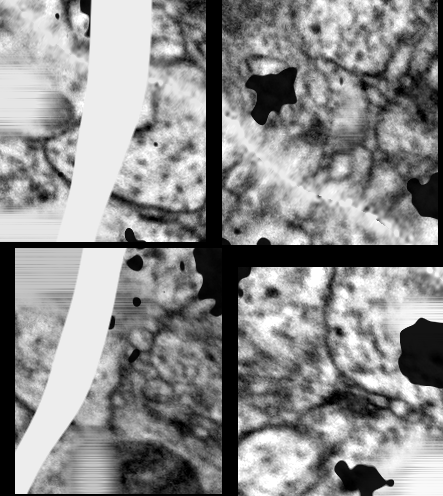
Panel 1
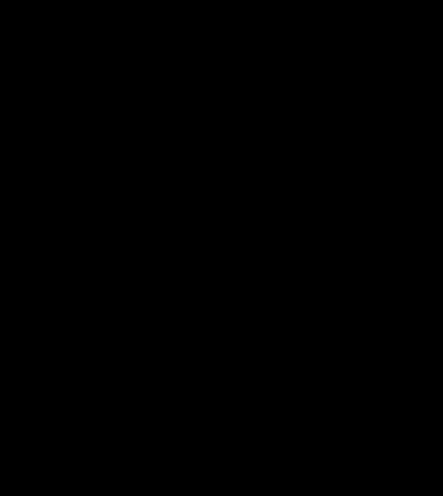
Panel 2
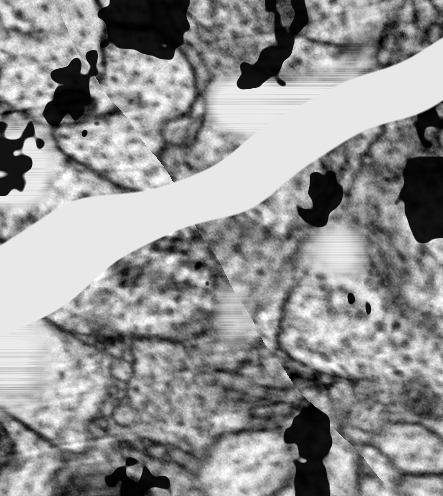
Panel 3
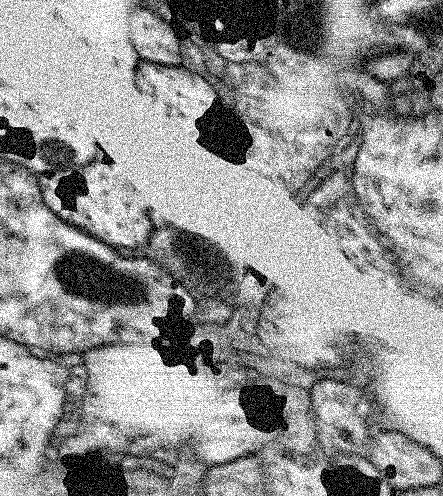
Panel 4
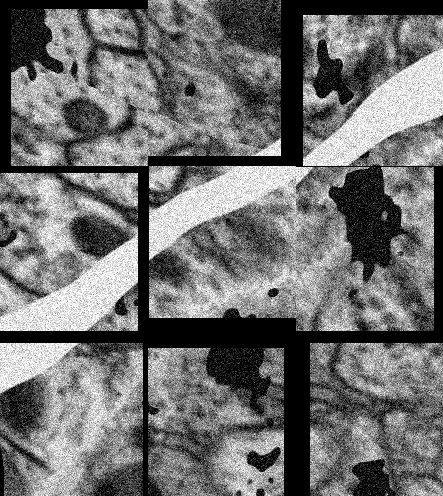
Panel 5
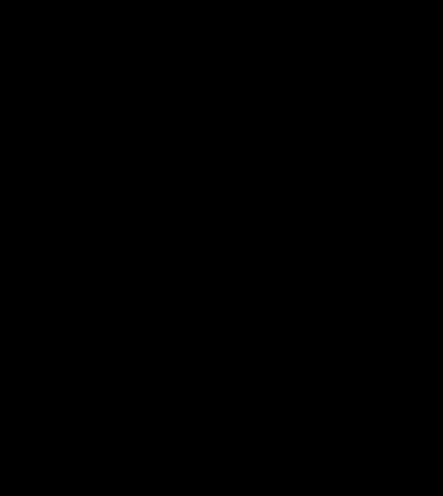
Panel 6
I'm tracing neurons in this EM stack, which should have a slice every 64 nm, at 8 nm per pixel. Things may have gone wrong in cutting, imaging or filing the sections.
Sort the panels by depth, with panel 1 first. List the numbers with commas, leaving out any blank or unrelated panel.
1, 3, 5, 4

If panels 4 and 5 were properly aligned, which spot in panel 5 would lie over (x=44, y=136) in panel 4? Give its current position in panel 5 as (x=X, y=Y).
(x=73, y=97)

